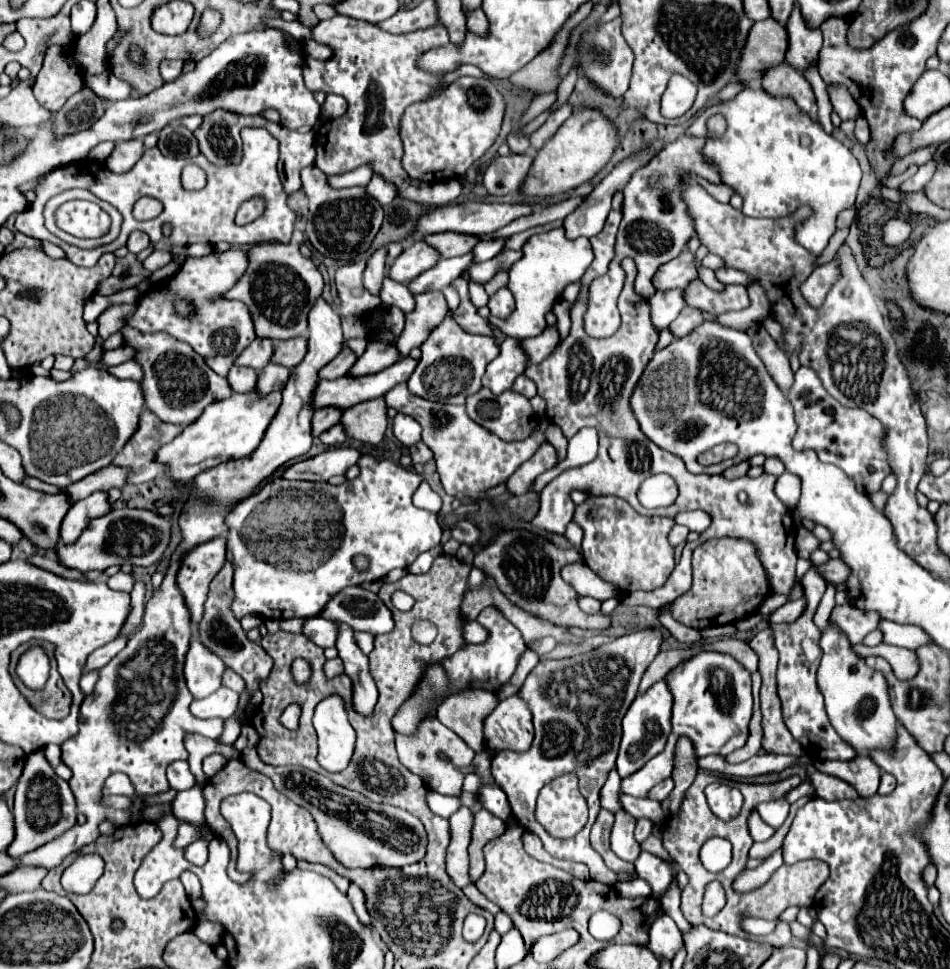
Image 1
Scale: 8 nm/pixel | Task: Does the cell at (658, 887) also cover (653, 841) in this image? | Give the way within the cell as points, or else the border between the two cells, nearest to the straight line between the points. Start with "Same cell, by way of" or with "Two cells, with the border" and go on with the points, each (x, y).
Two cells, with the border (641, 851), (651, 852), (669, 865), (671, 868), (671, 885)

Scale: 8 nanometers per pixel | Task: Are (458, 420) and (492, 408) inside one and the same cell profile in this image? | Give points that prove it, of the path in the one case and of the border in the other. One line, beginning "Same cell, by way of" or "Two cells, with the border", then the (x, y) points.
Two cells, with the border (465, 405), (468, 416), (476, 424), (480, 424), (482, 428), (486, 428), (486, 430), (489, 430), (492, 434), (506, 442), (514, 442)

